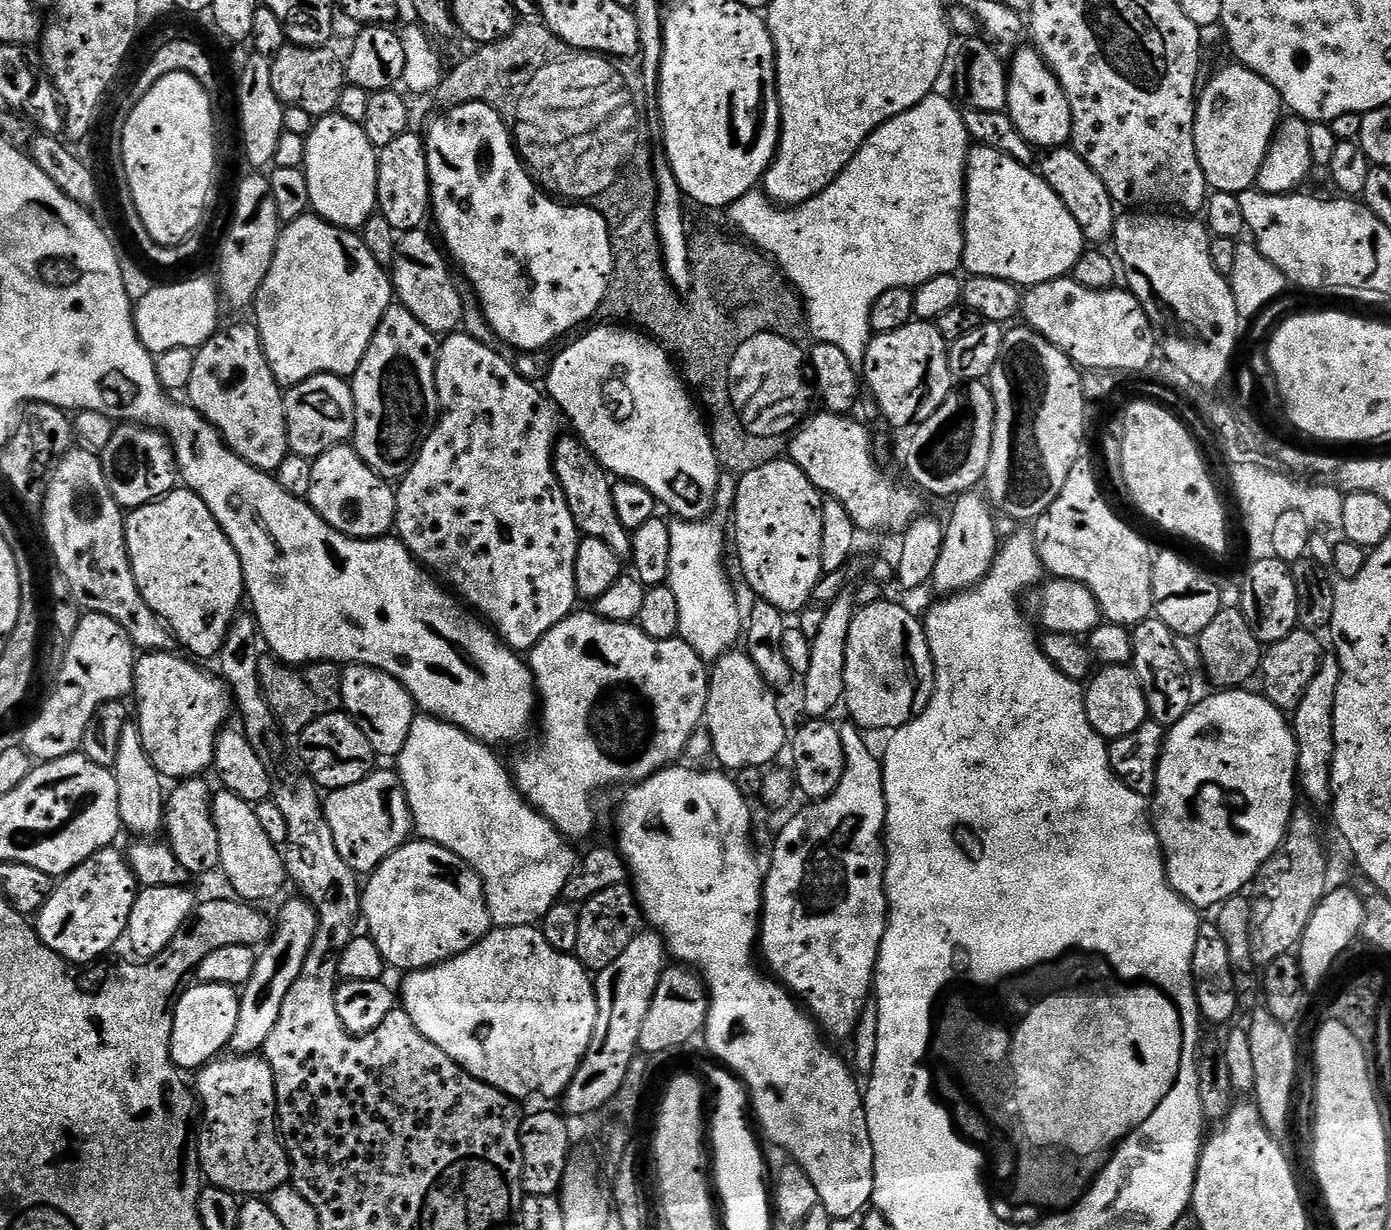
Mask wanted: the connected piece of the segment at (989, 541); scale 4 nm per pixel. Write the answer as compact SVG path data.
M979 491L962 492L951 501L952 517L944 524L942 555L938 557L938 566L930 581L940 594L955 594L973 588L992 568L998 551L996 540L996 520L994 509Z

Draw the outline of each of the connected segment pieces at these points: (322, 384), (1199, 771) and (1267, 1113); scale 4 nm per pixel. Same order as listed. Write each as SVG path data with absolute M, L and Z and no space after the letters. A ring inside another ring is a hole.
M328 372L291 385L284 392L284 413L288 423L288 447L293 456L321 456L334 445L351 441L356 431L352 385L345 377L331 376Z
M1216 690L1213 691L1213 696L1208 696L1205 700L1197 699L1192 709L1177 724L1171 725L1170 731L1165 735L1164 753L1156 775L1156 794L1150 804L1150 815L1154 821L1156 836L1160 840L1160 847L1164 849L1164 869L1168 871L1168 881L1172 884L1172 889L1197 910L1212 907L1215 909L1230 897L1241 895L1255 881L1260 867L1280 849L1280 843L1284 841L1284 835L1288 833L1292 810L1298 804L1296 800L1296 796L1298 798L1296 735L1292 732L1289 717L1270 703L1259 691L1244 691L1248 690Z
M1257 1007L1251 1016L1252 1021L1246 1024L1246 1031L1250 1038L1250 1050L1254 1054L1254 1103L1269 1132L1280 1138L1288 1128L1288 1115L1292 1112L1292 1091L1296 1088L1296 1044L1288 1033L1291 1031L1278 1022L1278 1018L1274 1018L1267 1007Z

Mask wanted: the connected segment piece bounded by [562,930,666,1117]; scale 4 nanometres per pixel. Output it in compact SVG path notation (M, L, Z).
M641 930L630 946L618 954L618 959L595 977L598 1022L594 1022L590 1046L562 1097L563 1111L569 1117L603 1113L610 1098L618 1094L618 1086L622 1086L630 1062L638 1055L642 1022L646 1010L650 1010L654 990L658 990L658 978L666 967L664 956L666 960L663 936L655 930Z

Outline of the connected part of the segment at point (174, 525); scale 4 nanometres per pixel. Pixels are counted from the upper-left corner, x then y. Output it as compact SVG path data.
M180 486L153 504L131 509L126 516L126 546L138 590L142 598L146 598L150 610L171 628L181 645L185 644L193 652L193 657L215 657L241 611L240 603L245 603L246 593L242 562L214 514L210 514L206 502L202 502L196 492Z

